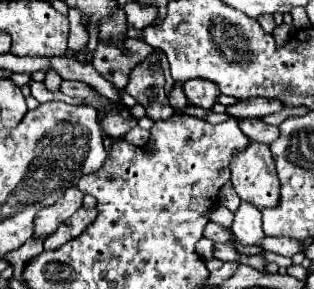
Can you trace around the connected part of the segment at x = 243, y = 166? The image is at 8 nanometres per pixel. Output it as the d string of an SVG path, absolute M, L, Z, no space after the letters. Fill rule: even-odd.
M249 143L231 157L229 169L233 187L243 201L253 203L257 209L279 203L279 179L269 145Z

